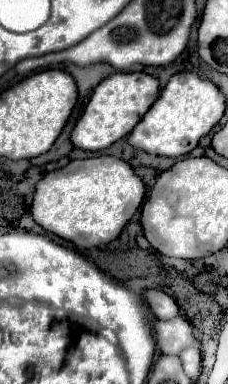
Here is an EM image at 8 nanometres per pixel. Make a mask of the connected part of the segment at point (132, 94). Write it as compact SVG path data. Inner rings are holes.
M116 72L108 78L104 78L92 92L90 102L84 108L84 114L76 122L72 130L72 144L82 150L104 150L110 144L118 142L126 134L132 132L132 128L138 124L138 120L146 114L146 110L154 104L158 94L158 80L146 72Z

